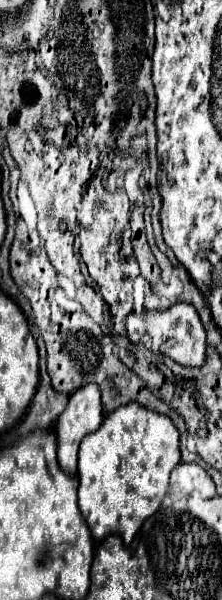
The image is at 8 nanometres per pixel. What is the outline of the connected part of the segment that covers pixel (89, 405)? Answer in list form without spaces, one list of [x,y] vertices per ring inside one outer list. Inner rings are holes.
[[[95,385],[81,387],[71,393],[65,411],[59,415],[55,425],[57,435],[57,459],[63,471],[69,475],[77,473],[77,451],[79,443],[87,433],[93,433],[103,423],[101,391]]]

